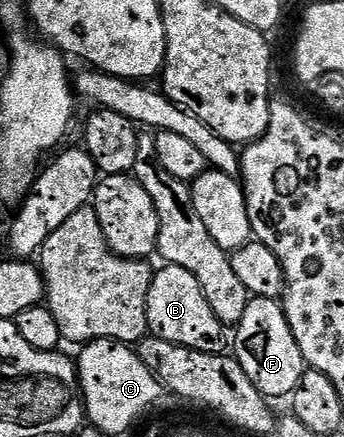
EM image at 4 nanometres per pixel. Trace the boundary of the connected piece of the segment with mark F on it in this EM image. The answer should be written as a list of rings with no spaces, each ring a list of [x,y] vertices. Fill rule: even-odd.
[[[253,297],[247,303],[247,311],[243,311],[243,319],[235,326],[234,335],[231,337],[231,353],[237,358],[237,362],[247,371],[247,379],[255,383],[255,387],[267,399],[273,397],[288,398],[295,391],[299,379],[307,368],[303,355],[299,351],[299,343],[295,343],[295,335],[291,335],[291,327],[287,323],[284,304],[278,299],[266,297]]]

